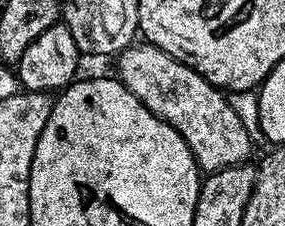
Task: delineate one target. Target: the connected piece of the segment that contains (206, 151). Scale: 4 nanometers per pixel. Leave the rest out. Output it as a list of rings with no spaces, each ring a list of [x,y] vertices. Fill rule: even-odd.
[[[147,41],[133,42],[131,47],[120,52],[115,63],[117,71],[115,74],[120,82],[126,85],[126,89],[130,93],[134,93],[134,97],[138,97],[138,101],[142,101],[142,105],[146,105],[146,109],[150,109],[150,113],[154,113],[177,131],[186,141],[201,172],[221,171],[224,167],[233,167],[239,163],[249,162],[248,154],[254,150],[254,144],[245,126],[242,125],[241,118],[231,108],[228,95],[221,88],[211,87],[194,69],[190,69],[182,61],[170,57],[170,53],[158,49]]]

